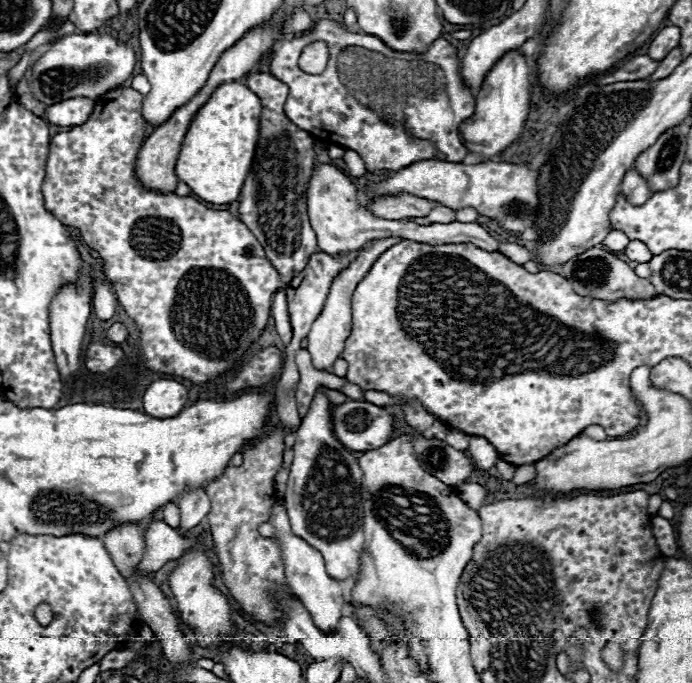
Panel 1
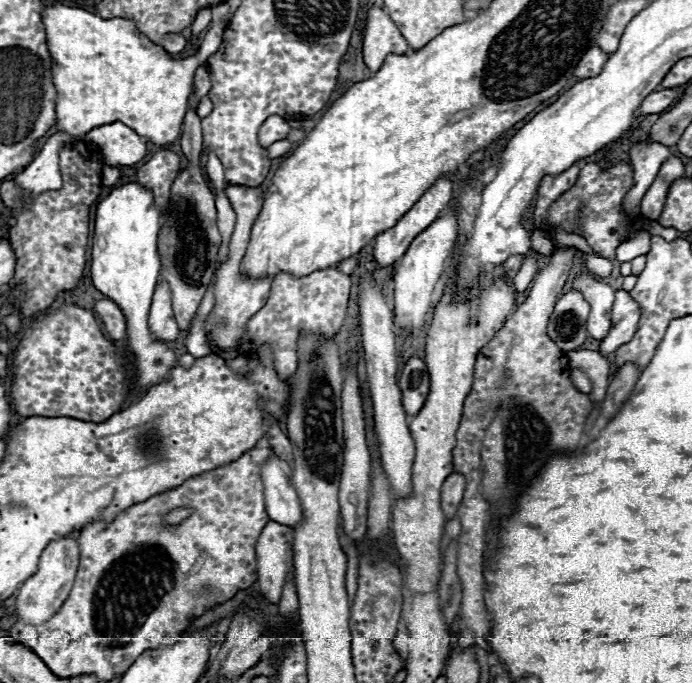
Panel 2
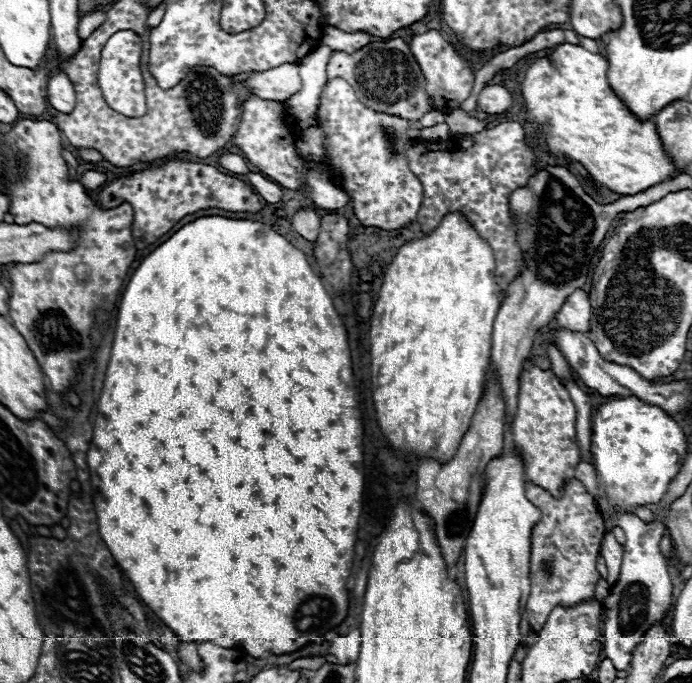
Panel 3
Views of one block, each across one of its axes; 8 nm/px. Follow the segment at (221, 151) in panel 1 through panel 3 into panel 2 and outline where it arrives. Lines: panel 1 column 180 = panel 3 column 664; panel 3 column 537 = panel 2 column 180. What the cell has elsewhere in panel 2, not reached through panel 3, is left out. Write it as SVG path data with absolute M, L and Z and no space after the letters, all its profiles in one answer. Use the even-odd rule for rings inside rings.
M44 2L42 22L56 86L56 130L84 136L100 124L124 122L158 146L172 144L180 134L194 72L220 48L228 24L228 4L218 4L210 10L212 24L198 51L186 60L174 60L166 50L150 42L132 20L102 20L82 8Z

